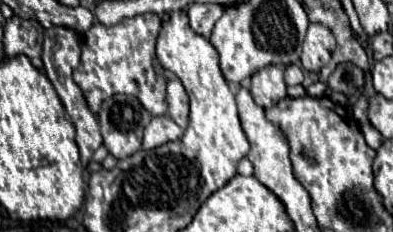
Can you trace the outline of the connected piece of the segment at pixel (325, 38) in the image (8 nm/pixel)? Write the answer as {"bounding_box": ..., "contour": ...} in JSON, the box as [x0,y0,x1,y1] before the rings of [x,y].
{"bounding_box":[302,23,336,73],"contour":[[[310,23],[306,39],[304,39],[302,65],[308,71],[318,73],[330,61],[334,47],[336,47],[336,39],[334,39],[332,31],[328,27],[324,27],[322,23]]]}

